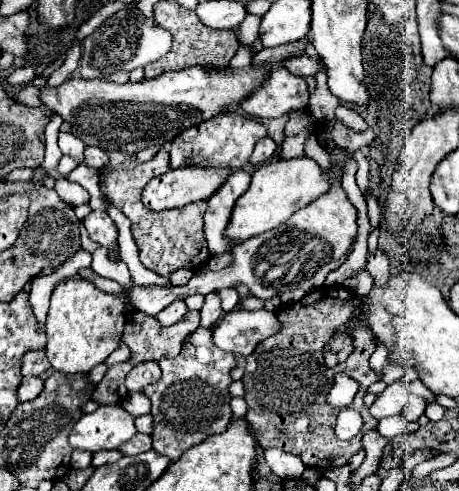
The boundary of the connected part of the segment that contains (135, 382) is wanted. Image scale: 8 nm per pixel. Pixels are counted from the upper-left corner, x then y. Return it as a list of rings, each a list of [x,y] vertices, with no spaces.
[[[158,362],[138,364],[136,368],[130,370],[130,374],[128,374],[128,378],[126,378],[126,388],[128,388],[130,392],[142,392],[148,384],[158,382],[160,376],[162,376],[162,372],[160,372]]]

